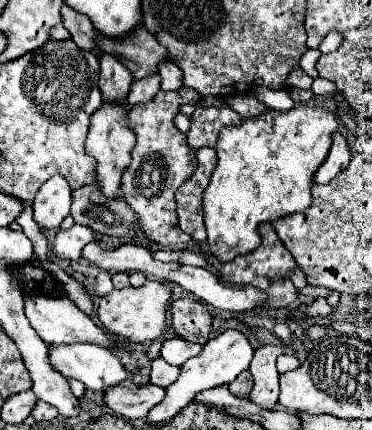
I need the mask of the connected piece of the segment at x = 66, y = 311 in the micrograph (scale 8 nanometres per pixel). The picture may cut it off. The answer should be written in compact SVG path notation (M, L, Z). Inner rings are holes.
M23 296L25 300L25 316L33 330L45 340L45 344L73 344L73 342L89 342L111 348L111 336L93 324L93 320L79 310L67 296L63 298L51 298L51 296Z

